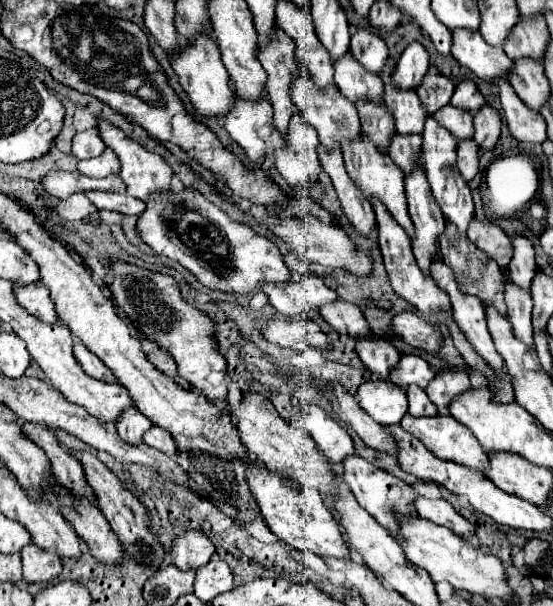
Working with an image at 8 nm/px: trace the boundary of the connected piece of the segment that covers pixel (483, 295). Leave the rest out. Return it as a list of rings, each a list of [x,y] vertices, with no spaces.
[[[451,225],[445,227],[443,233],[443,241],[439,241],[439,255],[441,261],[453,269],[455,281],[459,285],[459,289],[463,293],[469,293],[473,297],[477,297],[485,307],[495,307],[499,313],[507,313],[507,305],[505,305],[505,275],[499,269],[499,265],[495,265],[495,261],[487,259],[485,253],[479,253],[479,249],[475,249],[475,245],[471,245],[471,241],[467,241],[467,237],[459,237],[459,233],[455,233],[455,229],[451,229]]]

